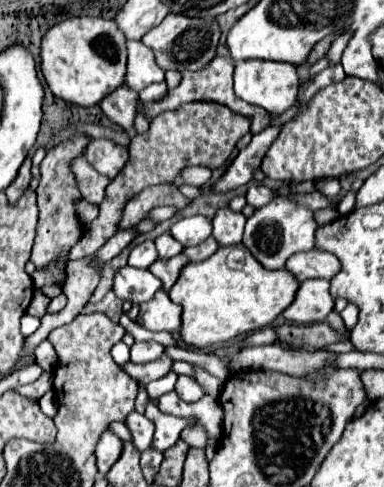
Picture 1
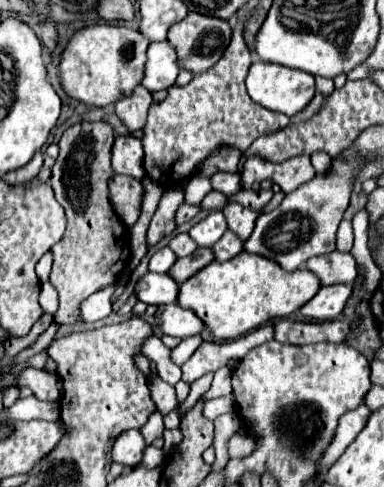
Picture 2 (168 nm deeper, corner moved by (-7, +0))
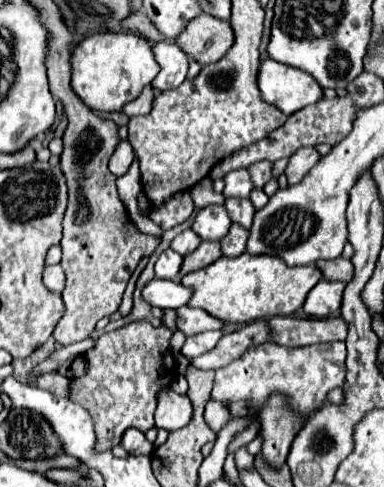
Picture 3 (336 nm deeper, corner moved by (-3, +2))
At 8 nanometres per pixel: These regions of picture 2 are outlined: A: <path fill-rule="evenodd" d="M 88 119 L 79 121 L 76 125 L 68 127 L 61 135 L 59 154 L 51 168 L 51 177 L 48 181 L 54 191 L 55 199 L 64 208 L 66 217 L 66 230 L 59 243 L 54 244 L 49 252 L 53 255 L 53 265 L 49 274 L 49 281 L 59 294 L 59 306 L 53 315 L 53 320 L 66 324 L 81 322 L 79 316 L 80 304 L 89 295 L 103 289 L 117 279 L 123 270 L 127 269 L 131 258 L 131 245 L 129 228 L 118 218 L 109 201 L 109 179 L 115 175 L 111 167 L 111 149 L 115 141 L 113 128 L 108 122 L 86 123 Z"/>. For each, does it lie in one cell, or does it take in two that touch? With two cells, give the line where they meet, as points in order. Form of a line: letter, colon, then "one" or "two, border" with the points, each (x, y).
A: one

